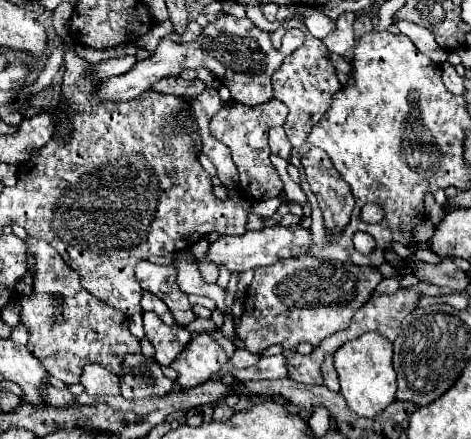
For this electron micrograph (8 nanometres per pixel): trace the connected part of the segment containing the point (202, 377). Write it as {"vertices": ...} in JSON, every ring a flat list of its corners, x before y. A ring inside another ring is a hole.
{"vertices":[[199,333,191,339,185,351,171,363,177,371,177,383,181,389,189,389,205,383,211,375,219,373,227,355,219,343,207,333]]}

